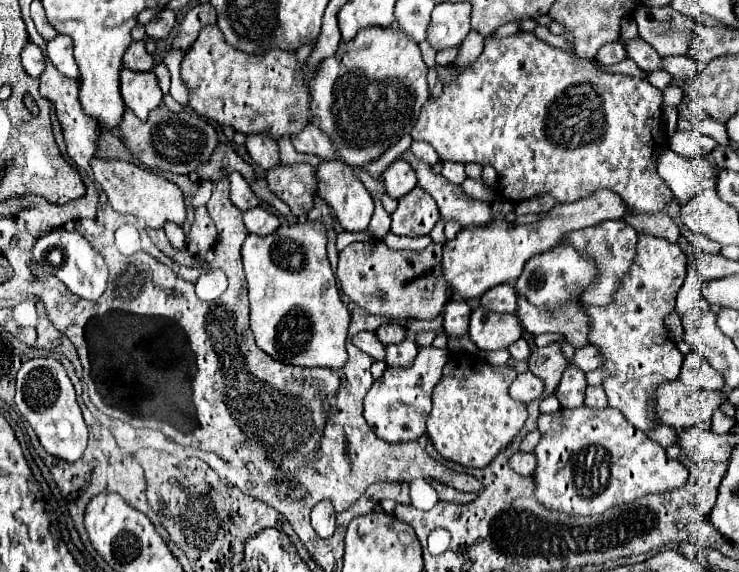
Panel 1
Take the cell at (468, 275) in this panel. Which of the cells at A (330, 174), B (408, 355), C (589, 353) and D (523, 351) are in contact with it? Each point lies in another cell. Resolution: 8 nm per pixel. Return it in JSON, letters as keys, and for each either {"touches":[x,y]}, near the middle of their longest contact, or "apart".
{"A":"apart","B":"apart","C":"apart","D":"apart"}

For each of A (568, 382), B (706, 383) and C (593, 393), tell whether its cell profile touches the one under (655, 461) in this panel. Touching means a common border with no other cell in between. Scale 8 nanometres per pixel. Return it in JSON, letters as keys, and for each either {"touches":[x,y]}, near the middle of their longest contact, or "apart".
{"A":{"touches":[572,408]},"B":"apart","C":{"touches":[595,408]}}

